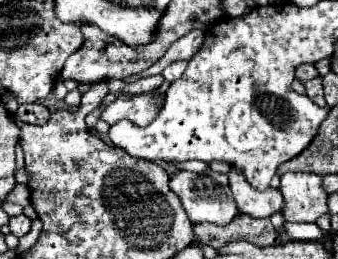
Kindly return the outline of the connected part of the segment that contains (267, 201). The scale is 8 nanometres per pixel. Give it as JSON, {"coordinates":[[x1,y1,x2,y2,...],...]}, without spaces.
{"coordinates":[[234,167,230,169,228,179,230,179,230,189,232,189,232,195,234,195,234,201,236,201,236,205,242,213,248,213,252,217,262,219,262,217,270,217,272,213,282,211,280,189,270,187,266,191,258,191]]}

